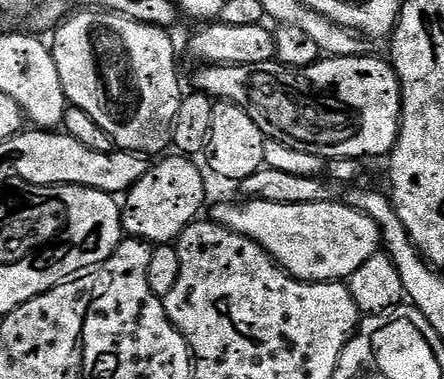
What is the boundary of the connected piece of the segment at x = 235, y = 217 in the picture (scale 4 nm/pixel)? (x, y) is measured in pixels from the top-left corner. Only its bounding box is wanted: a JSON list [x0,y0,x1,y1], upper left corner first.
[211,199,382,282]

